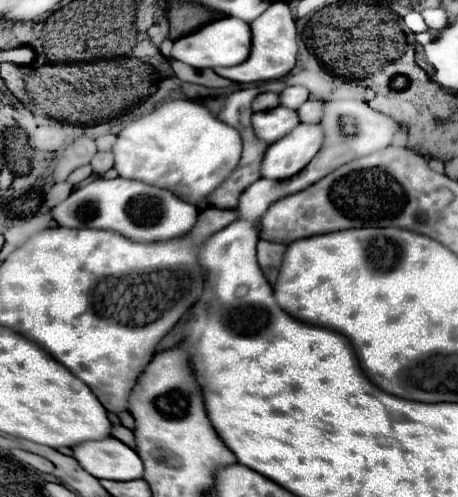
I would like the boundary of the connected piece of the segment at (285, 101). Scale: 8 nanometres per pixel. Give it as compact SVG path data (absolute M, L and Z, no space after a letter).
M295 85L295 87L285 87L279 97L281 97L281 105L283 105L283 107L299 109L299 107L309 99L309 91L307 91L305 87Z

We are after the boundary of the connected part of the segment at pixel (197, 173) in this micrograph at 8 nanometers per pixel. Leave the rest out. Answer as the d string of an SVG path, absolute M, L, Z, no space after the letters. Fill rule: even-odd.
M177 99L165 101L155 111L131 121L117 135L113 155L119 177L171 189L183 201L199 205L199 201L217 189L237 167L241 135L211 115L203 103Z

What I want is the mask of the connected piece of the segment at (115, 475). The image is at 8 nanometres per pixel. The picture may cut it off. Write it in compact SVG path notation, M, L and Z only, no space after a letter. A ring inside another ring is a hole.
M115 437L85 441L73 447L73 457L97 479L133 481L143 477L143 461L139 455Z

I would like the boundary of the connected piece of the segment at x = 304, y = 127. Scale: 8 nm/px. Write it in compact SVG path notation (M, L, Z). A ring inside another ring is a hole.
M299 123L289 135L269 145L261 175L267 179L289 179L299 173L319 151L323 143L321 125Z

